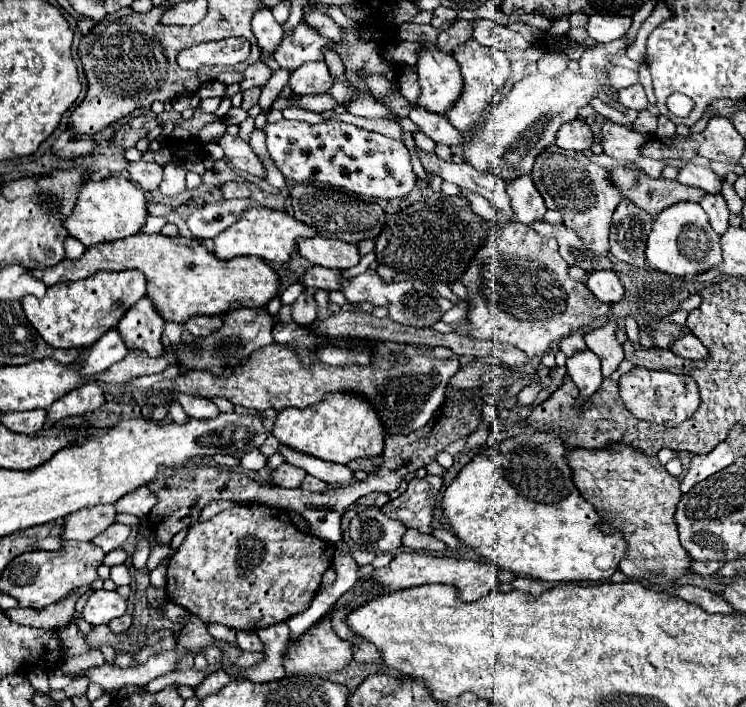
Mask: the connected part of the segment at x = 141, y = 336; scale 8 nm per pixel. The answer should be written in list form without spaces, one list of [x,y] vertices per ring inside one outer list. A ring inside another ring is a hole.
[[[141,298],[117,324],[119,334],[129,350],[143,350],[147,356],[159,358],[163,354],[161,334],[165,320],[157,314],[147,298]]]

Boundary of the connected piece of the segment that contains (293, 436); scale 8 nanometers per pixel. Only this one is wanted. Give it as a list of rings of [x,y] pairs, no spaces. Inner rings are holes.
[[[329,394],[321,404],[303,410],[285,408],[277,414],[271,434],[291,450],[339,464],[349,464],[359,458],[377,458],[383,454],[385,446],[385,432],[377,414],[365,404],[365,400],[361,400],[361,396],[353,394]],[[321,418],[329,418],[329,426]]]

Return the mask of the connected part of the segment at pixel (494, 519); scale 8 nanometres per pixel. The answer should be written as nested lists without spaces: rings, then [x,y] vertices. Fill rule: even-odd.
[[[521,430],[499,444],[485,446],[467,466],[463,466],[441,500],[441,510],[455,536],[497,568],[519,576],[531,576],[543,582],[607,580],[617,570],[621,556],[627,554],[627,542],[621,534],[603,534],[601,516],[581,496],[573,482],[573,470],[565,458],[565,452],[571,448],[573,446],[567,446],[555,432],[539,430]]]

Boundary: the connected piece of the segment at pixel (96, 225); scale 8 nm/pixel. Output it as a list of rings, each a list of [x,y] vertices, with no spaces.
[[[111,176],[101,182],[89,180],[83,184],[83,190],[77,200],[77,208],[71,218],[67,218],[67,232],[81,240],[85,246],[99,242],[113,242],[133,234],[139,234],[147,222],[147,198],[141,188],[123,176]]]

